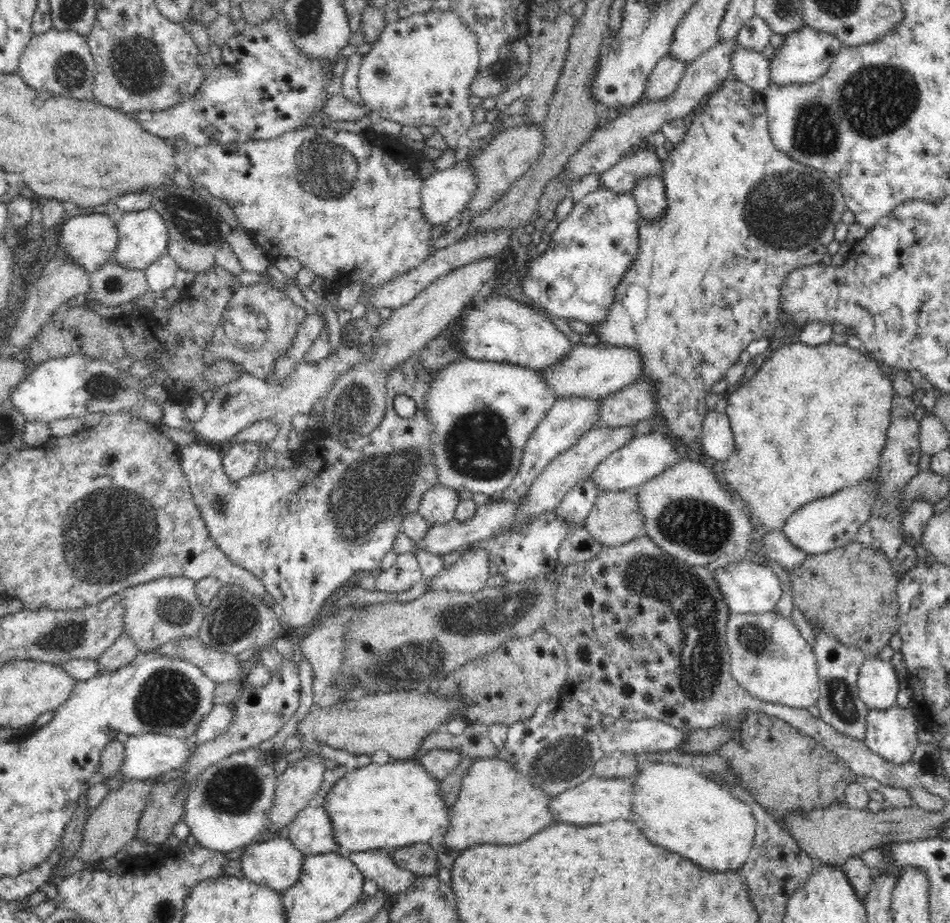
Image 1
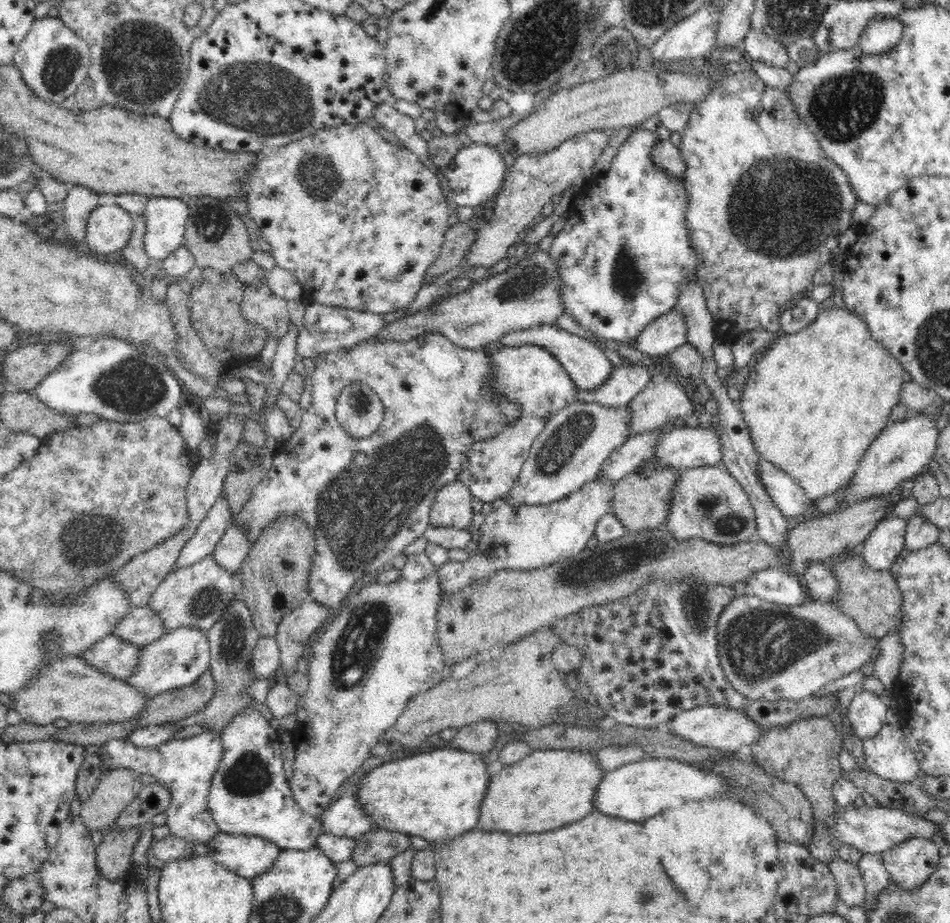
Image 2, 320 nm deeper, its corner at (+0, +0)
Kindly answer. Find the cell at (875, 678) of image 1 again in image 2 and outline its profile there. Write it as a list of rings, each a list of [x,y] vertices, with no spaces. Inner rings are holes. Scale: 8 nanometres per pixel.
[[[859,689],[847,711],[847,718],[851,722],[850,730],[862,741],[876,736],[887,724],[887,710],[882,695]]]

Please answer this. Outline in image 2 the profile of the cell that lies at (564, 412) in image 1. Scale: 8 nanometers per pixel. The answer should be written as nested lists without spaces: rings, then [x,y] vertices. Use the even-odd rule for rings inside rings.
[[[623,364],[615,367],[598,390],[579,390],[576,401],[598,403],[604,407],[625,407],[650,382],[651,367]]]

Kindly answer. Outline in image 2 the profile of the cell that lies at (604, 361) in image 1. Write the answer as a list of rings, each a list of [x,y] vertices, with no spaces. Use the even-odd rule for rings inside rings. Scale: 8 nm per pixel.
[[[673,308],[650,322],[631,345],[636,345],[635,352],[646,354],[659,363],[687,340],[686,319]]]

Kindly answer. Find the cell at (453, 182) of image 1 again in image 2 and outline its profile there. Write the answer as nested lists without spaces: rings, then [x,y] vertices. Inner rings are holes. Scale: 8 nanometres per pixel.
[[[472,143],[468,148],[463,147],[448,165],[438,169],[437,176],[444,196],[458,206],[491,204],[506,176],[507,168],[502,156],[501,147],[490,144]]]

